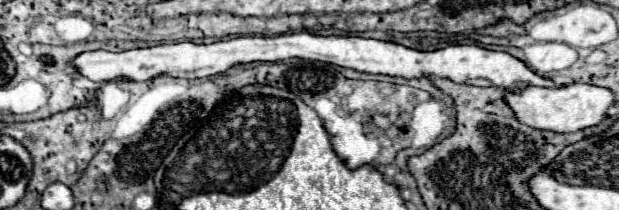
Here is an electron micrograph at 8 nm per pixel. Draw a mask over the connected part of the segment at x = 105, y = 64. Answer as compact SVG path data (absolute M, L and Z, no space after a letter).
M307 31L301 33L285 33L275 37L233 37L225 41L217 41L211 45L197 45L191 41L173 43L173 45L155 45L145 49L131 49L121 53L111 51L87 51L75 57L73 65L79 69L79 73L91 81L103 81L103 79L115 79L123 77L129 81L147 81L159 75L171 75L171 77L185 77L185 79L205 79L213 75L221 75L229 71L235 65L247 65L247 63L277 63L283 59L311 59L321 61L329 65L339 67L351 67L355 71L365 73L381 73L389 77L405 77L415 79L423 75L435 75L445 77L455 83L467 83L477 87L499 87L499 89L523 89L529 85L541 85L551 87L553 83L549 79L539 77L537 73L529 71L527 65L509 53L501 51L489 51L477 45L449 45L439 51L421 53L397 43L385 43L375 39L363 39L363 37L321 37L311 35Z

